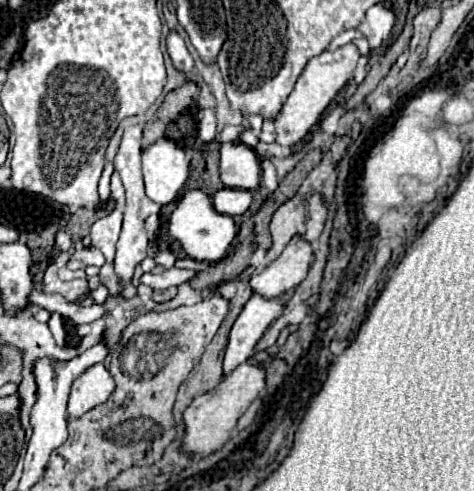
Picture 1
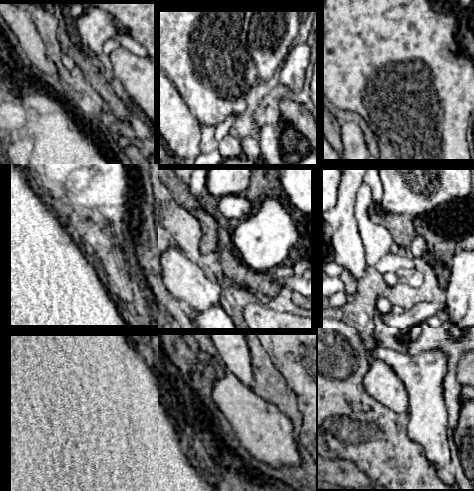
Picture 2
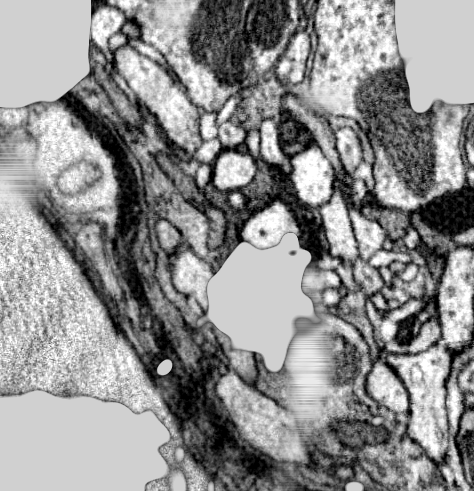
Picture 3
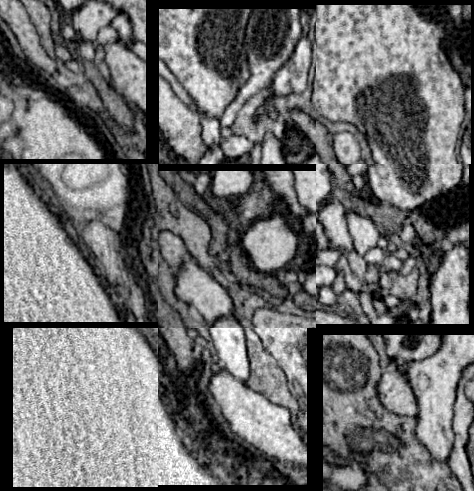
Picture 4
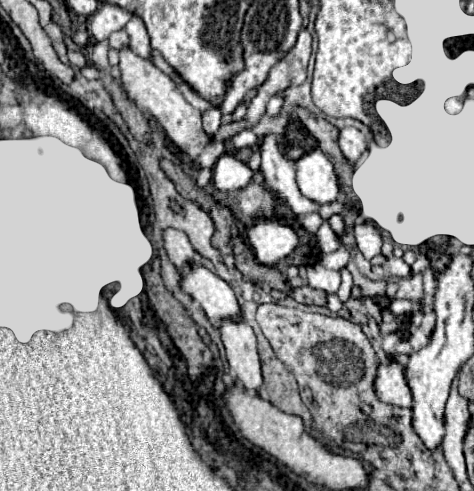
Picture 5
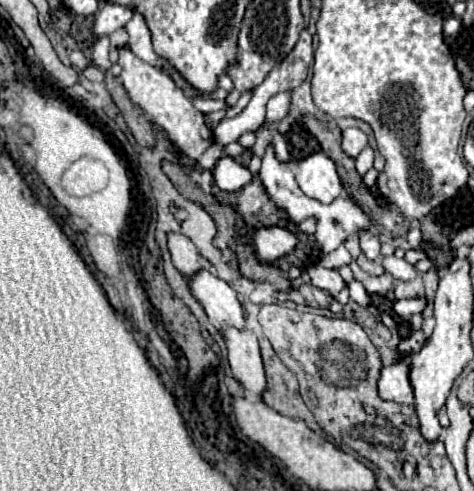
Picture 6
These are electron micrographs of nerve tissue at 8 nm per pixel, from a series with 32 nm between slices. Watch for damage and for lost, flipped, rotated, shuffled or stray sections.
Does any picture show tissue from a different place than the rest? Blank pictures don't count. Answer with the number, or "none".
none

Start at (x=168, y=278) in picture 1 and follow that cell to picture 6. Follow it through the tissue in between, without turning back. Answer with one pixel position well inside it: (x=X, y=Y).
(x=325, y=279)

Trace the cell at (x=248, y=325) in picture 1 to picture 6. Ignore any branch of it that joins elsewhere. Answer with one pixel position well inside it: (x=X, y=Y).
(x=245, y=362)

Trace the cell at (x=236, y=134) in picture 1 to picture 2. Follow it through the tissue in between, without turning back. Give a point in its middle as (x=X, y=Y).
(x=251, y=148)

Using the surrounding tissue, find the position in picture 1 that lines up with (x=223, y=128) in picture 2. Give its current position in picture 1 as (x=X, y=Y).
(x=251, y=117)

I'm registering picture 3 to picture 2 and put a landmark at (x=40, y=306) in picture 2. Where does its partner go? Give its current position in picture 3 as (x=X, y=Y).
(x=29, y=309)

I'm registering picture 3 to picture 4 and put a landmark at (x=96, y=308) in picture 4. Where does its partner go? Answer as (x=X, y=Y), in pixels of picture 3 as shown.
(x=92, y=313)

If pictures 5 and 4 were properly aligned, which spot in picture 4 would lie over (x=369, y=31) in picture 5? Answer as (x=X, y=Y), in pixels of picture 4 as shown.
(x=365, y=35)

